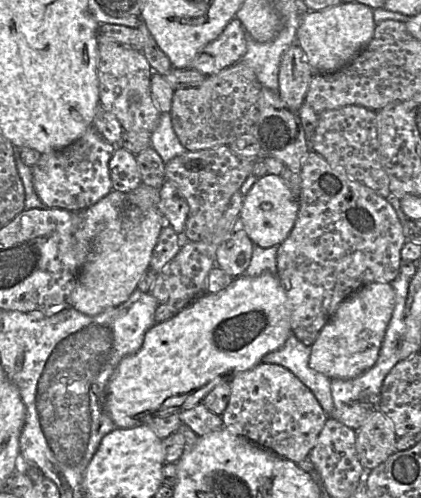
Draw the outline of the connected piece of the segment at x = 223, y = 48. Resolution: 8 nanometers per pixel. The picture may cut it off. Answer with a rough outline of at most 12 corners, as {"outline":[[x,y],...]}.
{"outline":[[235,17],[194,57],[190,68],[217,74],[246,52],[246,31]]}

